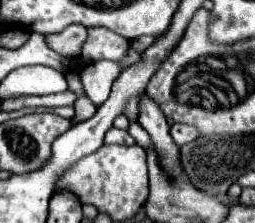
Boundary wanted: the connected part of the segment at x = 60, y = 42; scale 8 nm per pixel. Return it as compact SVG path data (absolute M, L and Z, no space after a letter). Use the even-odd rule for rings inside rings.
M69 25L63 33L47 35L47 45L63 57L75 59L79 57L85 39L87 39L87 29L83 25Z

